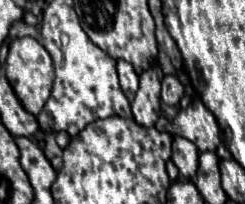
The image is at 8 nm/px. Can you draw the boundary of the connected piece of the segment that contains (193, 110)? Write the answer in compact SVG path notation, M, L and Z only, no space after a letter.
M194 96L192 102L184 110L180 110L172 124L166 118L159 117L155 127L160 131L180 134L182 138L196 144L198 152L216 150L221 143L218 122L198 96Z

